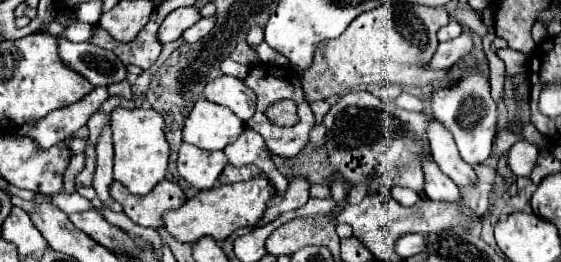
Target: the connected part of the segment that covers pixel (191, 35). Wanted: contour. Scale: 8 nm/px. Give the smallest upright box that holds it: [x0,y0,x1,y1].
[183,17,215,43]

